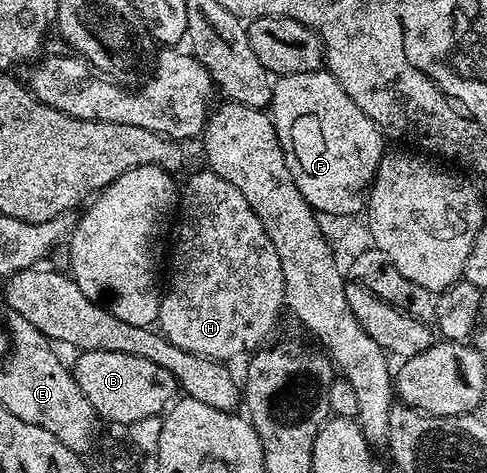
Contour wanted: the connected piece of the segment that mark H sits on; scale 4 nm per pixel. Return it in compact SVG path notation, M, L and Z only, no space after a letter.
M210 170L203 171L189 178L178 200L180 225L172 244L168 288L166 284L160 297L158 331L183 352L232 362L235 356L251 353L267 341L264 339L275 326L280 308L282 312L285 307L282 262L278 262L278 250L274 250L274 242L270 242L266 230L262 230L258 214L250 210L250 202L246 202L246 198L242 198L226 178Z

